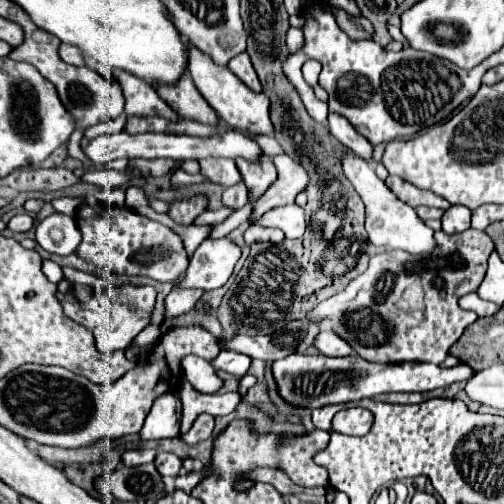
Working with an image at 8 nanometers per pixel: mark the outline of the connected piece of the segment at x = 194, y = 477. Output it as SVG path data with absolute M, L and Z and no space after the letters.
M191 471L187 475L179 475L175 477L175 489L181 489L185 493L191 493L191 489L205 477L203 471Z

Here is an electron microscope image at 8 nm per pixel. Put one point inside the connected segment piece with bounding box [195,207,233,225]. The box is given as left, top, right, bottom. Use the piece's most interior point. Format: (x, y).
(219, 216)

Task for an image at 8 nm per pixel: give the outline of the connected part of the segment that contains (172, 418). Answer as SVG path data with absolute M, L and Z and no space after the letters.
M167 393L155 401L139 435L143 441L177 437L179 423L181 423L181 399L177 393Z

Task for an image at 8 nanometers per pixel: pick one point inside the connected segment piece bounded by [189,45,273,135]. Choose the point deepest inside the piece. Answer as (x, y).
(233, 101)

